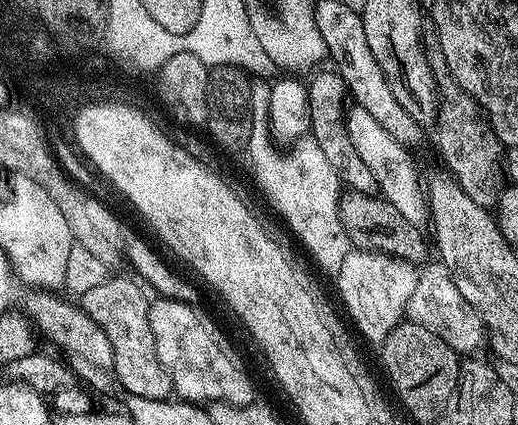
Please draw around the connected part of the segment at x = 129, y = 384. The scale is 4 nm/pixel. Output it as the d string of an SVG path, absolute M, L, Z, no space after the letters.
M111 277L104 285L95 285L80 297L80 306L96 326L108 337L108 345L112 345L112 357L116 365L116 377L120 381L123 392L136 397L148 397L152 401L170 399L174 391L174 383L170 374L160 365L160 357L156 357L156 341L152 337L152 325L148 321L151 300L146 299L143 284L137 278L117 279Z

